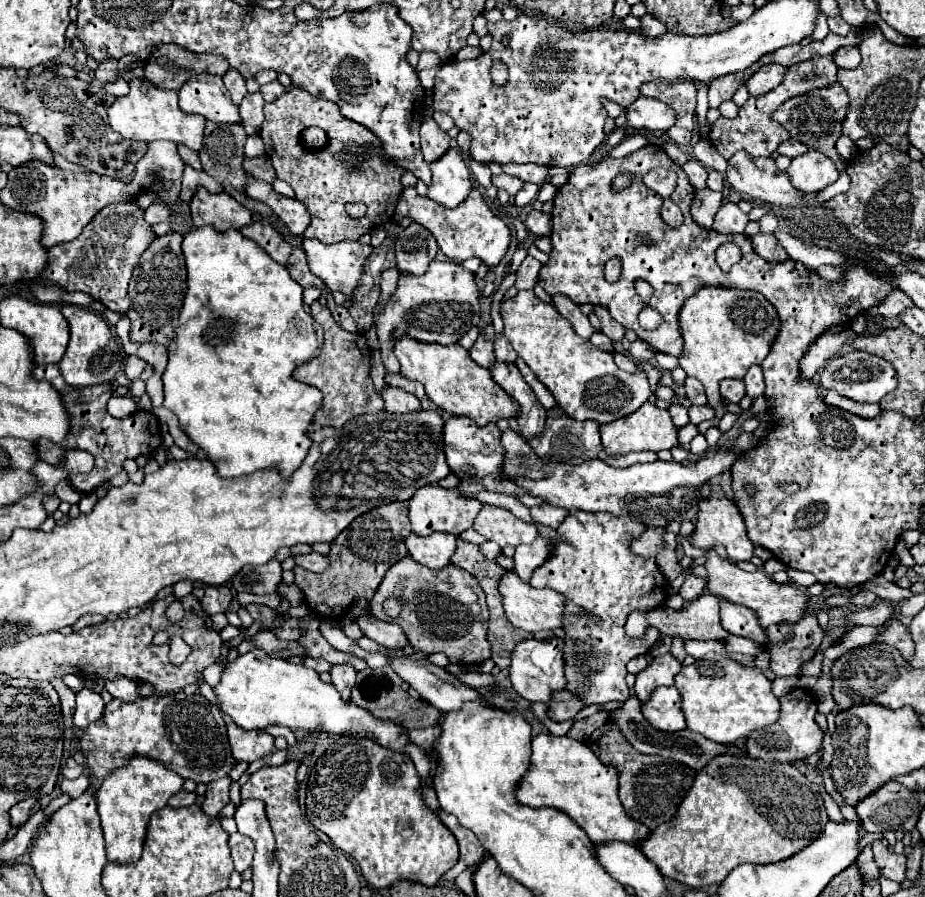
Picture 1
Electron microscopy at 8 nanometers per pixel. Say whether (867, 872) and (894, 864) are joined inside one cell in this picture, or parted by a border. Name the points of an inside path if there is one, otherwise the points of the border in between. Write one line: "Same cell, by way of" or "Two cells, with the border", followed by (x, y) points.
Two cells, with the border (872, 845), (873, 853), (875, 855), (875, 863), (877, 863), (878, 867), (880, 868), (882, 876)

